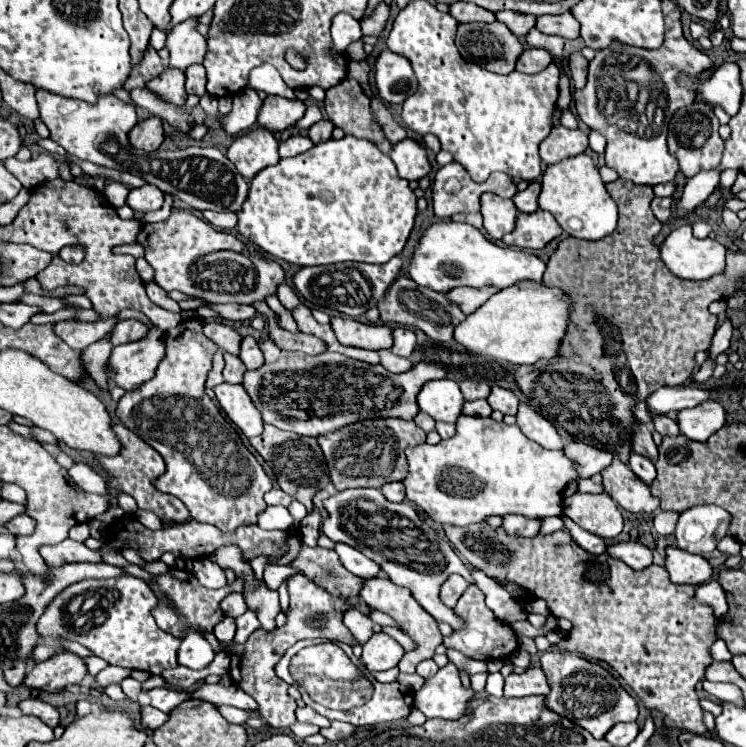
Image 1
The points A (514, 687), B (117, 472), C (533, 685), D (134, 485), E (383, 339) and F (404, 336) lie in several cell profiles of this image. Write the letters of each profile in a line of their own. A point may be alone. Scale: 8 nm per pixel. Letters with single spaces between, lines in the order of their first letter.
A C
B D
E
F

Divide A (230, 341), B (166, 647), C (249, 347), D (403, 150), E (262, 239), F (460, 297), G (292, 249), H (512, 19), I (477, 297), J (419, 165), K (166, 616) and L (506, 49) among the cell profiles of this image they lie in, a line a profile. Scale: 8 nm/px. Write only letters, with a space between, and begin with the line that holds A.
A
B
C
D J
E G
F I
H
K
L

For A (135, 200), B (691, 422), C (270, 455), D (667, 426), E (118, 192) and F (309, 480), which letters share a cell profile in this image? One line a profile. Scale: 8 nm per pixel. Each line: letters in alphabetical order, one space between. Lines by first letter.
A
B
C F
D
E

